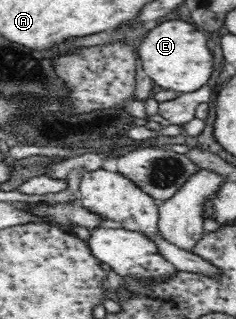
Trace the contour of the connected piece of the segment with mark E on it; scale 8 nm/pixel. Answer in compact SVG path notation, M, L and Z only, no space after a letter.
M170 19L158 23L146 32L137 46L137 56L142 61L144 72L155 82L158 89L174 90L178 94L194 92L197 88L204 87L212 74L212 56L206 50L206 39L207 35L200 29L196 30L192 24L184 20Z

